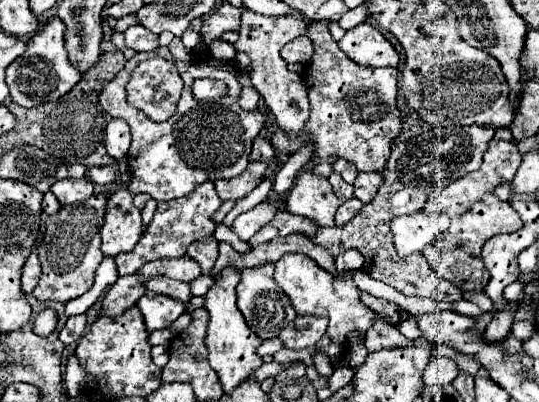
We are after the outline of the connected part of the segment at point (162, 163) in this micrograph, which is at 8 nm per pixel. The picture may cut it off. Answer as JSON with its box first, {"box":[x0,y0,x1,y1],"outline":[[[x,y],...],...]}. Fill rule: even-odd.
{"box":[99,53,263,201],"outline":[[[137,53],[133,59],[127,61],[125,69],[115,75],[113,81],[107,81],[99,93],[99,103],[101,107],[111,115],[111,117],[121,117],[127,121],[131,127],[131,149],[127,153],[127,163],[131,169],[131,181],[127,189],[137,195],[137,193],[147,193],[155,201],[171,201],[185,197],[195,191],[197,185],[205,181],[219,181],[219,179],[231,179],[243,173],[247,167],[247,157],[251,153],[251,145],[255,137],[259,135],[263,127],[263,115],[259,111],[255,113],[245,113],[239,105],[239,93],[241,93],[241,83],[235,79],[235,65],[227,63],[227,67],[217,69],[205,65],[211,55],[207,57],[193,57],[191,65],[177,63],[177,71],[181,79],[185,81],[177,113],[167,119],[165,123],[153,123],[143,111],[131,107],[127,103],[127,81],[133,73],[134,67],[149,57],[149,53],[141,55]],[[199,77],[209,77],[209,79],[221,79],[227,83],[229,93],[227,97],[219,101],[197,101],[191,95],[191,83]]]}

